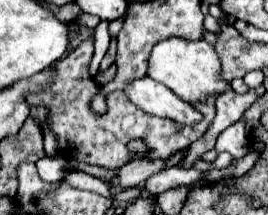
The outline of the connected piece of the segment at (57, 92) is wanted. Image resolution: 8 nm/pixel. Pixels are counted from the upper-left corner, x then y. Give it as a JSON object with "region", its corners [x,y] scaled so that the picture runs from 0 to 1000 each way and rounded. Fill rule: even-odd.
{"region":[[[347,167],[310,186],[280,233],[265,233],[243,270],[228,270],[205,298],[205,344],[198,344],[198,391],[168,409],[160,428],[116,428],[101,437],[101,484],[138,493],[168,484],[183,493],[183,549],[198,558],[198,614],[213,623],[220,679],[228,679],[228,726],[243,726],[243,651],[257,660],[257,716],[287,744],[310,744],[325,763],[377,763],[399,781],[444,781],[451,763],[474,763],[481,707],[474,707],[474,660],[496,642],[519,642],[549,660],[563,707],[549,716],[556,735],[631,735],[638,716],[705,688],[735,642],[757,633],[772,586],[787,577],[802,540],[802,447],[772,465],[772,484],[728,484],[743,521],[757,530],[757,558],[728,586],[683,586],[660,577],[631,549],[593,549],[534,521],[504,484],[459,447],[459,428],[422,428],[399,437],[399,530],[392,540],[354,540],[332,512],[332,474],[354,437],[369,437],[369,400],[354,372],[332,363],[325,316],[347,260]]]}

